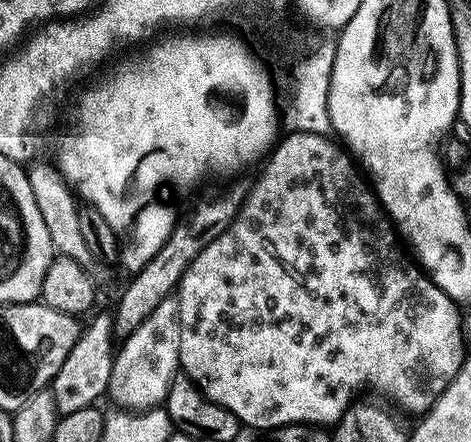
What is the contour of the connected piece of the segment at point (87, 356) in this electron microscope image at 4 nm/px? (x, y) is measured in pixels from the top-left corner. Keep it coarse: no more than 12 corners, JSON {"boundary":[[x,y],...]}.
{"boundary":[[98,315],[53,381],[64,416],[107,394],[114,321]]}

